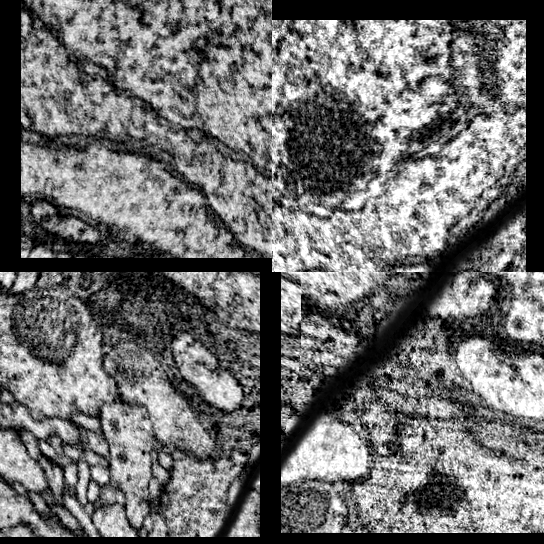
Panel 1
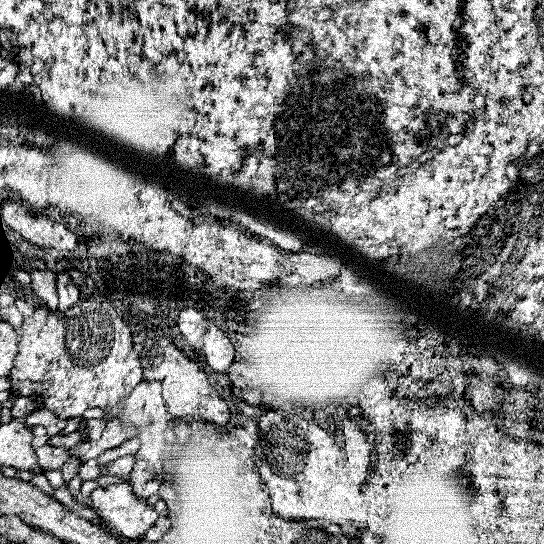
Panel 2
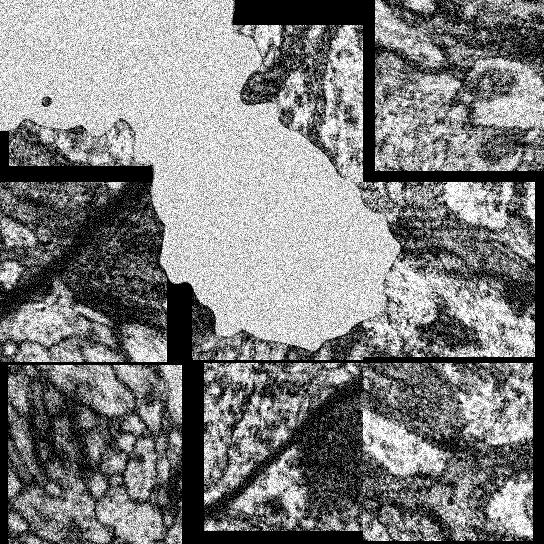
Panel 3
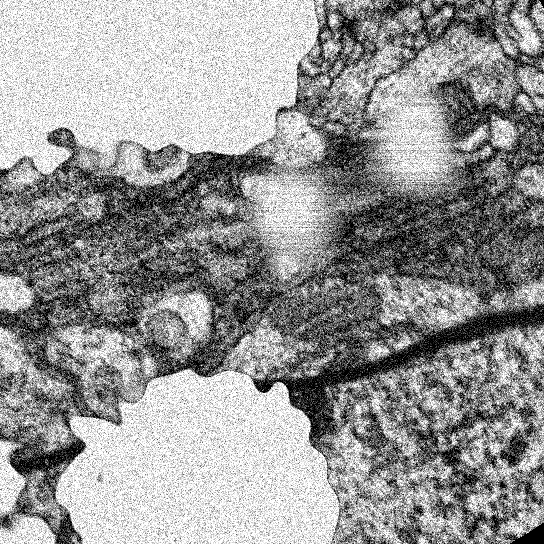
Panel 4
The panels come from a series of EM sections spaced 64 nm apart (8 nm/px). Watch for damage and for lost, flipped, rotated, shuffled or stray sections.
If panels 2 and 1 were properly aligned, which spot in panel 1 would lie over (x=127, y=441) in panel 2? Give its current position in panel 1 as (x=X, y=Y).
(x=118, y=459)

